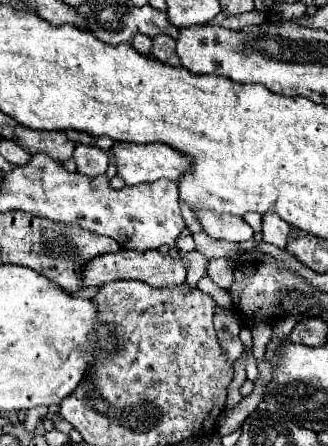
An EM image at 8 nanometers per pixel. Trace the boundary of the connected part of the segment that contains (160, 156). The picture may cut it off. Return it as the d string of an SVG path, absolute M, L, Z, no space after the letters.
M114 142L110 154L116 160L116 174L128 184L156 182L160 178L178 180L188 170L188 160L166 144Z

